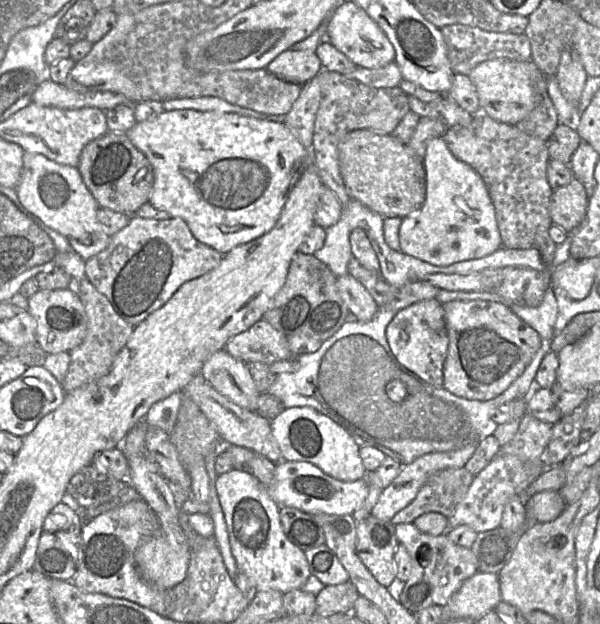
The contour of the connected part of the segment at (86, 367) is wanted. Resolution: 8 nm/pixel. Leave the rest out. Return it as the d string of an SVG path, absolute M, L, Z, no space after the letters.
M86 277L79 280L78 296L87 315L87 330L82 343L70 351L69 368L61 383L66 393L106 376L134 329L134 326L119 316L109 300Z

